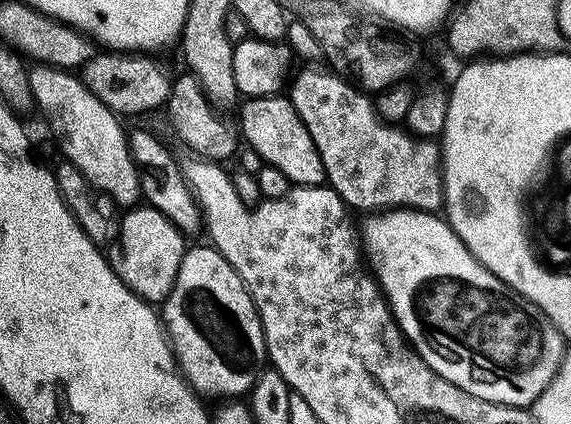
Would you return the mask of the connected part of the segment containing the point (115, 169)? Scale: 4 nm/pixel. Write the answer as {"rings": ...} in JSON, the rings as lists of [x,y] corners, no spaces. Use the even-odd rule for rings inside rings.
{"rings":[[[35,65],[27,72],[29,85],[33,89],[38,110],[43,110],[43,115],[47,118],[47,123],[51,126],[51,131],[55,134],[55,139],[59,142],[59,147],[63,150],[62,158],[71,163],[85,177],[97,191],[102,191],[108,195],[113,202],[123,209],[130,209],[140,202],[141,192],[139,190],[139,171],[135,167],[135,162],[131,156],[131,144],[128,132],[123,132],[120,116],[109,110],[99,98],[91,92],[91,88],[83,84],[82,78],[78,74],[67,69],[48,67],[46,65]]]}

